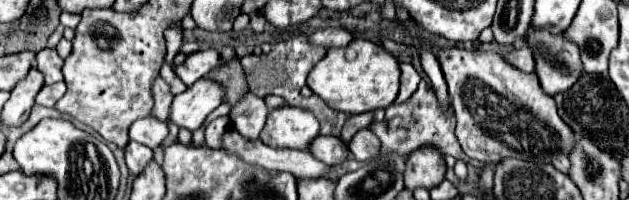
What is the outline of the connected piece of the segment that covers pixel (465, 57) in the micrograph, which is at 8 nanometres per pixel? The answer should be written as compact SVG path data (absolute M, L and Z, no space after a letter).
M458 48L438 50L438 62L448 82L450 104L456 114L456 138L468 158L494 164L506 158L518 158L536 164L552 164L564 174L570 172L570 152L574 150L576 136L558 116L554 98L540 92L536 74L526 74L506 64L506 60L496 52L480 52L480 50L458 50Z

